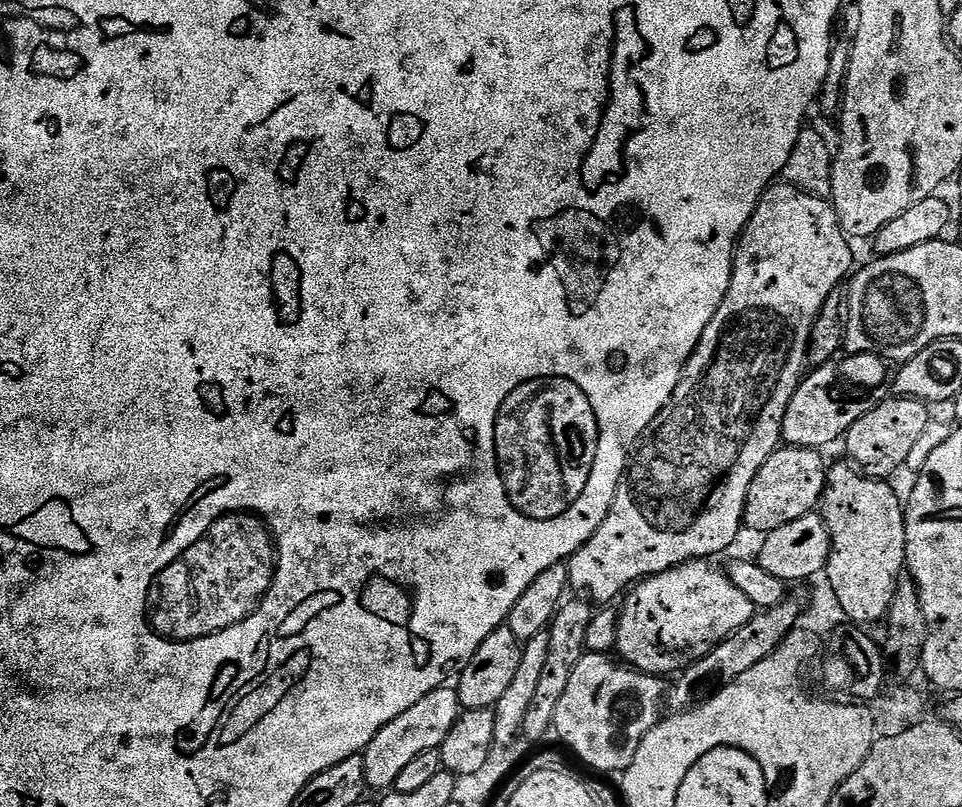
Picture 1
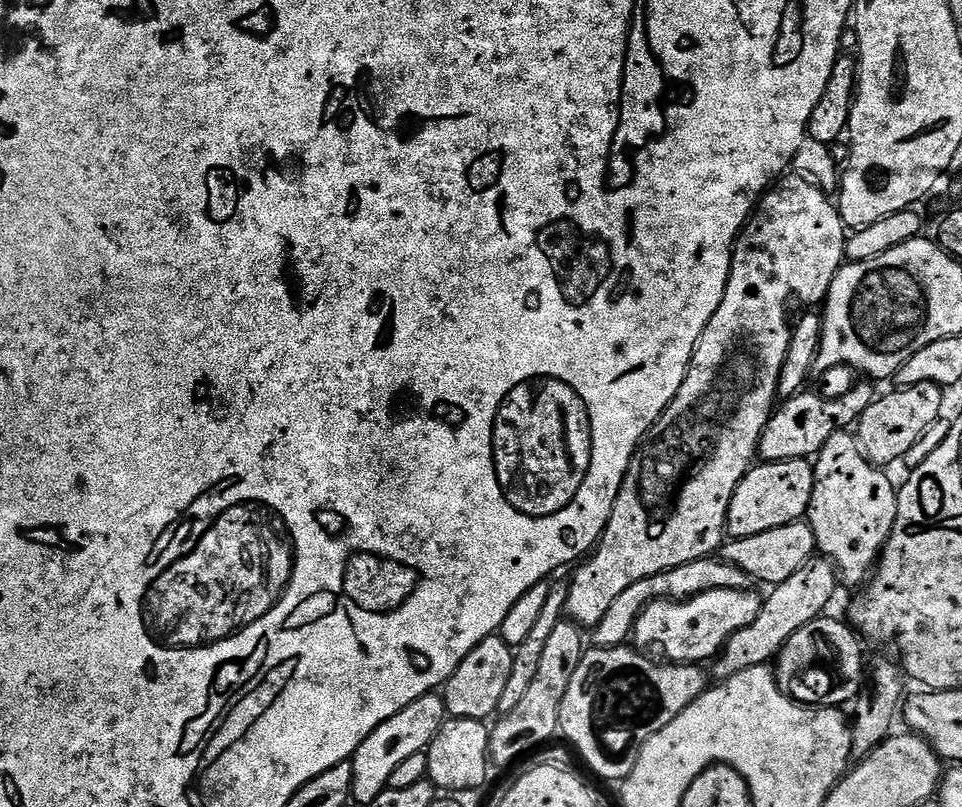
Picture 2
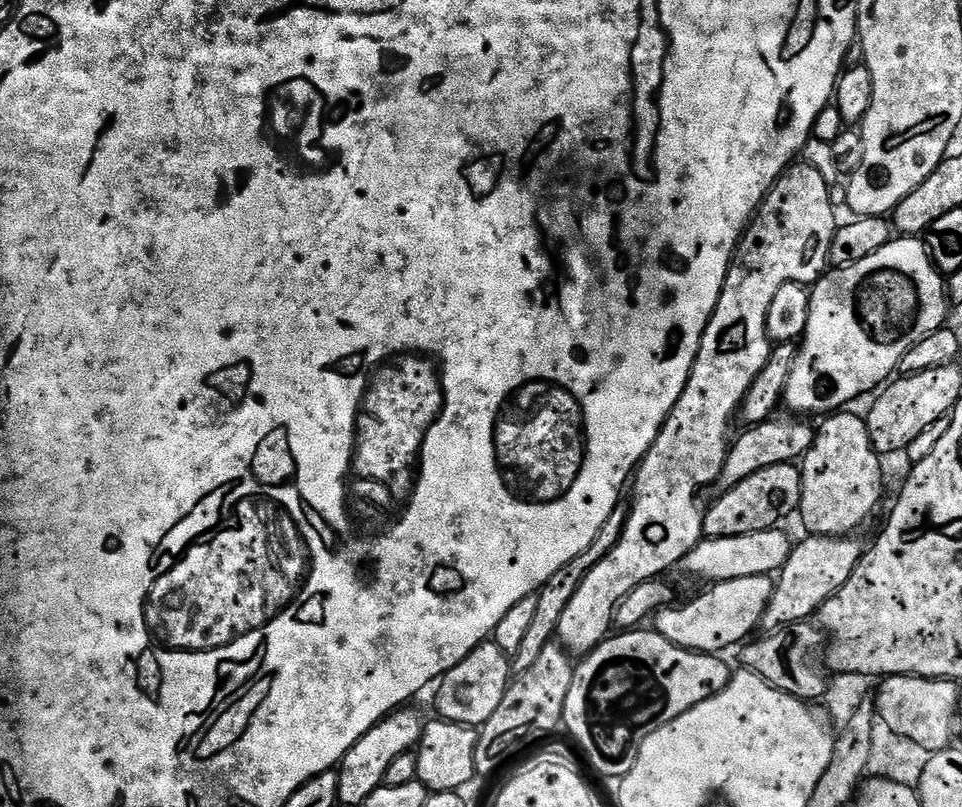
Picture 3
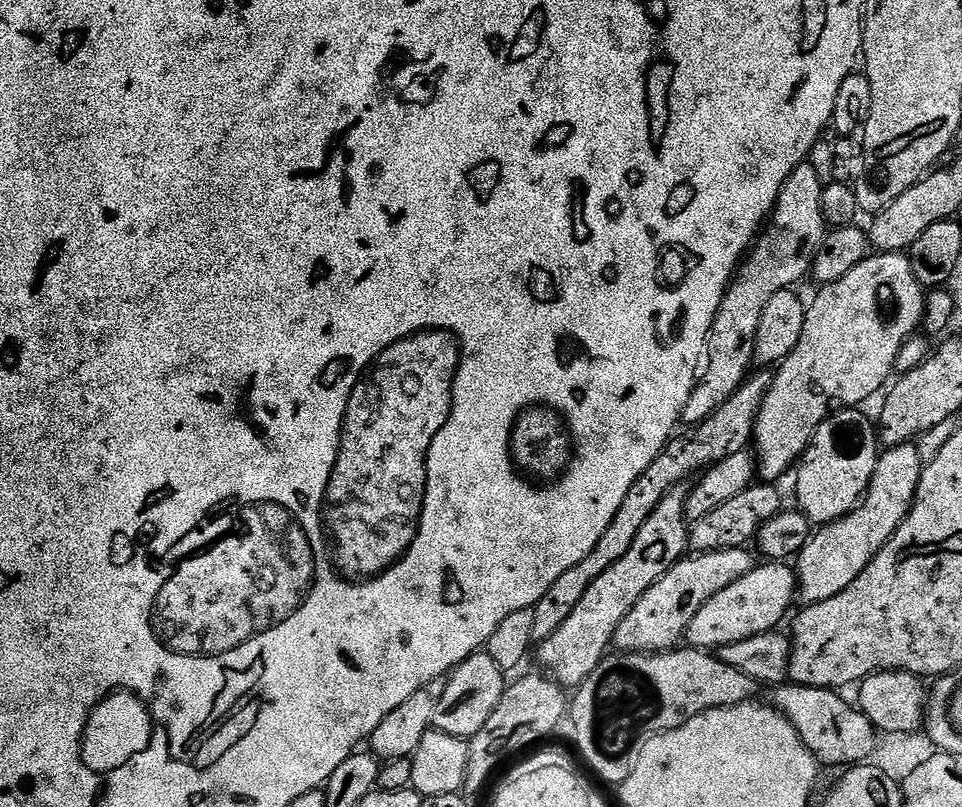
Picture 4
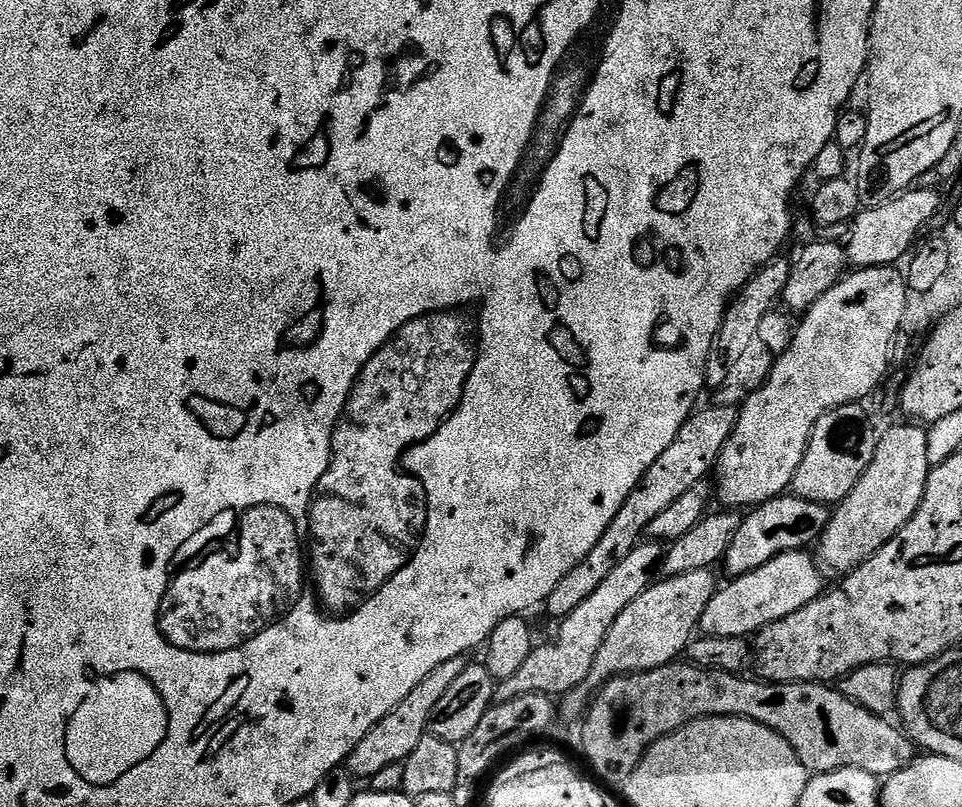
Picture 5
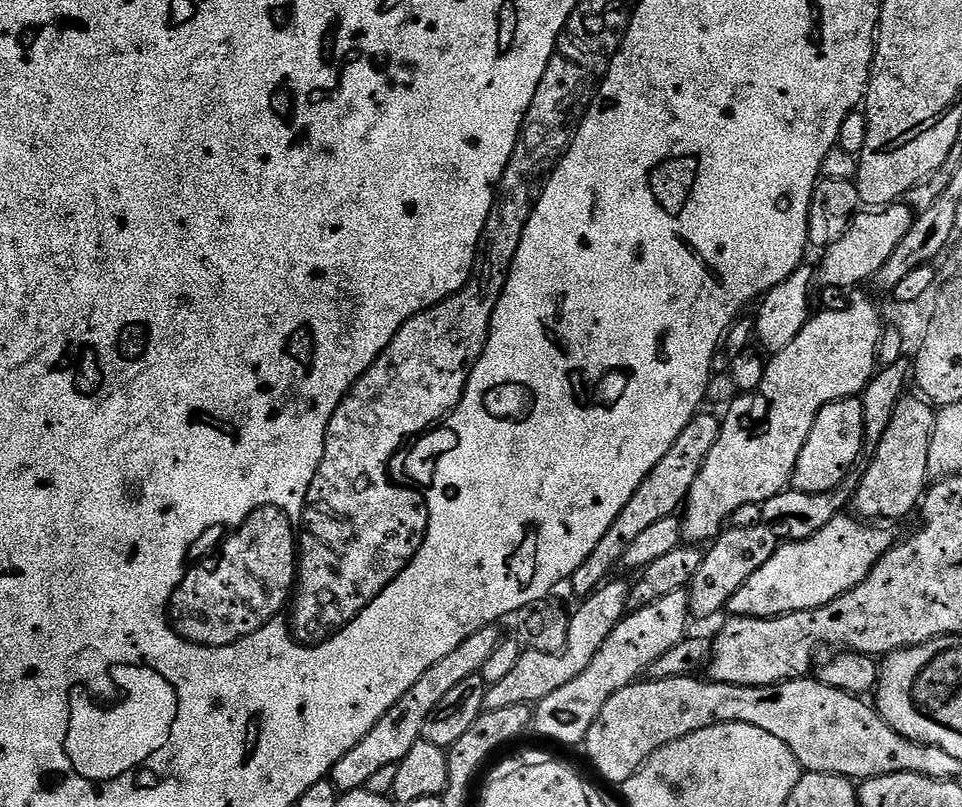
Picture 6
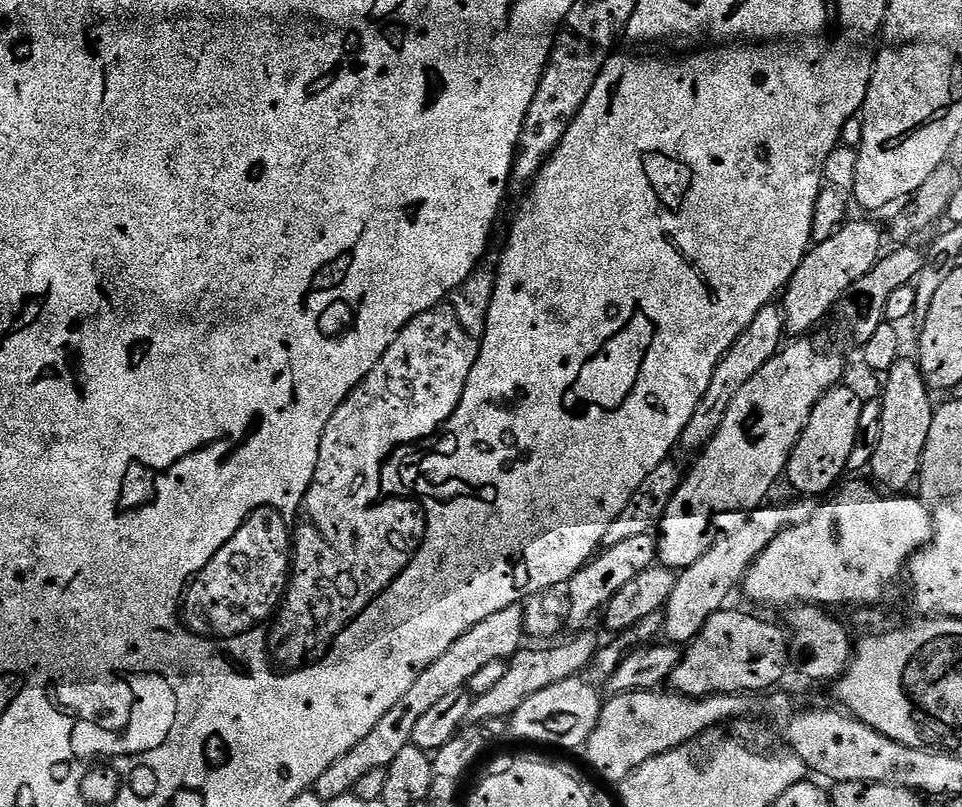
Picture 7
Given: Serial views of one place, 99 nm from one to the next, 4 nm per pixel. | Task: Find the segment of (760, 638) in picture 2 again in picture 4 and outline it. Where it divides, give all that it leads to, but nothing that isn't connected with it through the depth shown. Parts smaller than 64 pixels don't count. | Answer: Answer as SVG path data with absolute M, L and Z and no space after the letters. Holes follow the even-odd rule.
M915 443L896 444L879 453L876 469L864 498L854 511L834 522L817 527L804 543L794 560L798 581L798 596L805 605L826 602L834 594L842 594L873 558L890 542L892 535L902 526L916 501L918 482L924 473L924 461Z

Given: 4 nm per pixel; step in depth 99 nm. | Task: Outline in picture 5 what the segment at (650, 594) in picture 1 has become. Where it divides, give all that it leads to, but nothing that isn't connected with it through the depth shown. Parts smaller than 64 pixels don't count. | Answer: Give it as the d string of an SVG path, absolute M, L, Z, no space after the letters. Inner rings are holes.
M804 550L778 554L778 558L770 558L766 566L729 579L725 588L724 585L717 587L706 610L702 610L699 631L705 636L748 638L767 624L778 622L794 614L794 610L802 610L802 606L814 602L825 591L826 583L820 577L821 565L813 557L812 561L808 554Z

